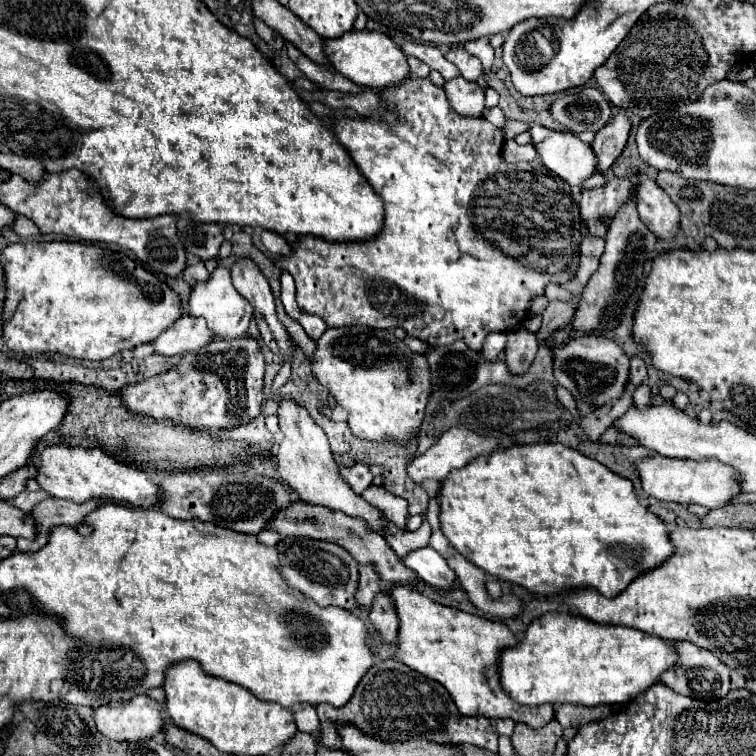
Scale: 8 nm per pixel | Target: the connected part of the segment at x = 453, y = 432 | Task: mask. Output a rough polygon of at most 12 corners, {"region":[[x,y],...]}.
{"region":[[454,426],[414,458],[408,476],[430,498],[450,470],[498,448],[498,438]]}

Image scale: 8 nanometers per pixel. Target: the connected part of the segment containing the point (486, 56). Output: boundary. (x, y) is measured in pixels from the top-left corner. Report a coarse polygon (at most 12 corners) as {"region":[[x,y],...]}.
{"region":[[488,40],[468,42],[464,50],[490,72],[494,50]]}

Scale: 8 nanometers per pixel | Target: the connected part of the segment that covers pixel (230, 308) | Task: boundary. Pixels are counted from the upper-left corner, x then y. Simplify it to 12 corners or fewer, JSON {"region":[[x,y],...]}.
{"region":[[228,268],[196,284],[190,316],[202,316],[216,338],[246,334],[250,302]]}

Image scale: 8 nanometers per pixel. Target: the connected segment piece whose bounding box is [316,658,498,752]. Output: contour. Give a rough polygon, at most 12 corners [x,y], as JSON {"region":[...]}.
{"region":[[378,660],[342,708],[318,704],[336,724],[378,740],[424,738],[498,752],[486,716],[464,716],[438,682]]}

